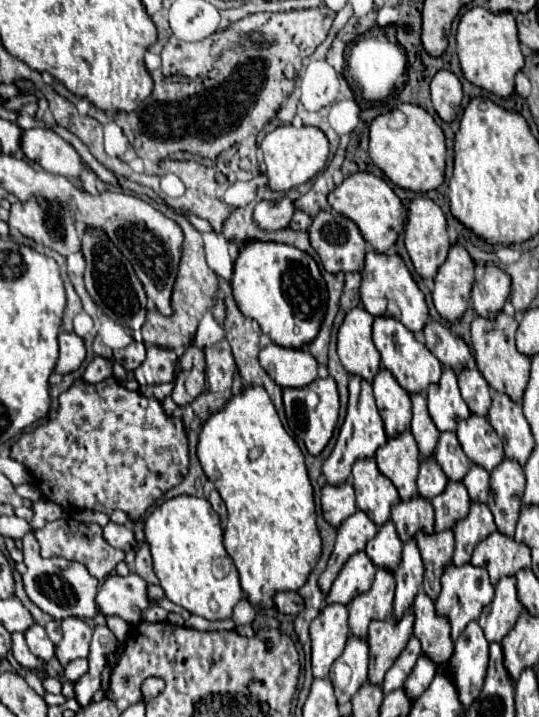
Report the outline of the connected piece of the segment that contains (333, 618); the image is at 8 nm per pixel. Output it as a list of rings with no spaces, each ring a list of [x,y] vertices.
[[[328,604],[310,624],[312,672],[314,678],[326,678],[332,662],[344,652],[348,640],[348,606]]]

